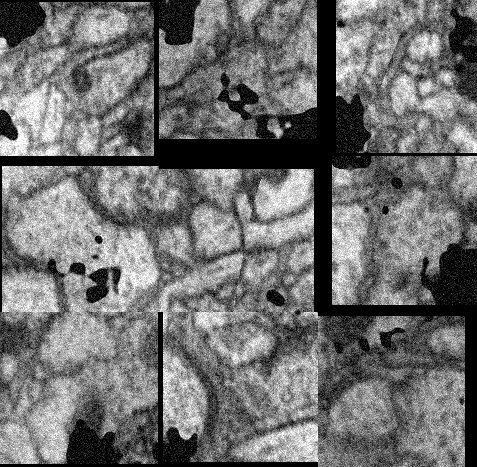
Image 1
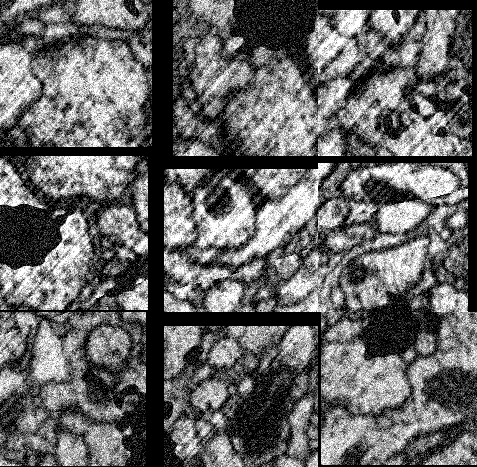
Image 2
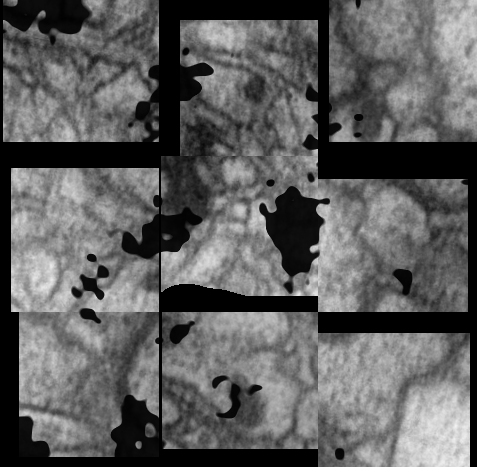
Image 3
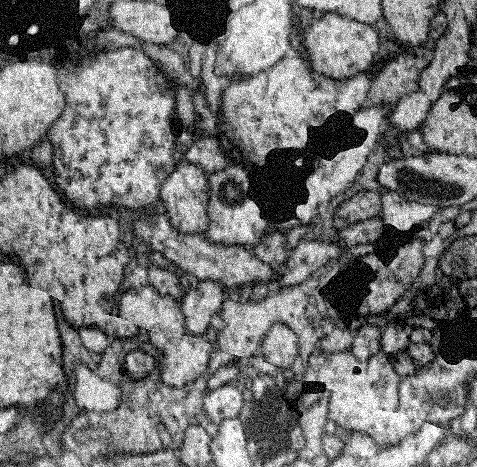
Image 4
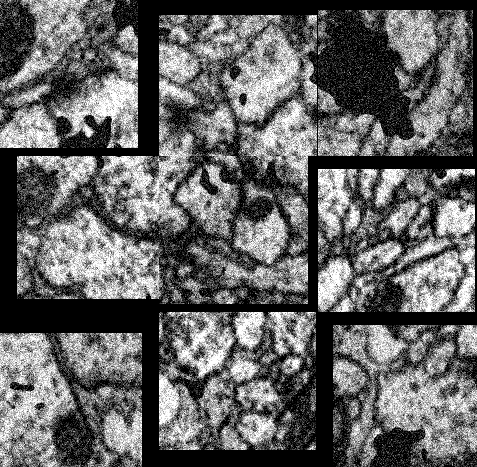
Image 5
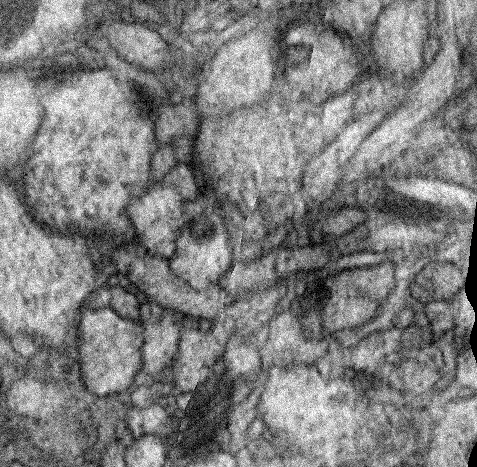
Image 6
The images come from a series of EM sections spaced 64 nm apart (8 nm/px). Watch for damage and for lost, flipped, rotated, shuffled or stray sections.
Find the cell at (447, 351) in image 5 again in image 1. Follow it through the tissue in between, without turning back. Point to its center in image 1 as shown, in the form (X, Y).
(89, 138)

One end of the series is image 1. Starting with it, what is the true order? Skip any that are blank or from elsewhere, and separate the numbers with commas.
1, 3, 2, 4, 6, 5

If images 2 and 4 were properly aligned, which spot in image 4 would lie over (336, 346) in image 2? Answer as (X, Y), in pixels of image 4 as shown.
(322, 356)

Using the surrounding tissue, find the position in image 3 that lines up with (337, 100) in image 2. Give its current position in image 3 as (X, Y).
(89, 344)

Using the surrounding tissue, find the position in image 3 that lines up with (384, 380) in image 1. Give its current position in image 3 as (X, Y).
(369, 185)

